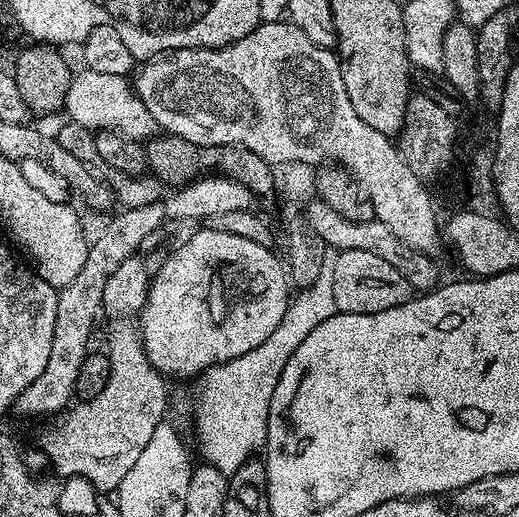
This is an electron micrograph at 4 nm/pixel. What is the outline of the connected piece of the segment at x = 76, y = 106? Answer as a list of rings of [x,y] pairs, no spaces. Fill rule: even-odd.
[[[82,68],[80,72],[71,79],[65,96],[64,112],[69,113],[68,120],[72,124],[81,125],[90,131],[120,133],[140,143],[148,141],[158,132],[157,120],[153,118],[151,111],[147,111],[147,107],[143,107],[143,99],[137,97],[126,78],[119,75],[102,75],[99,71],[87,68]]]

